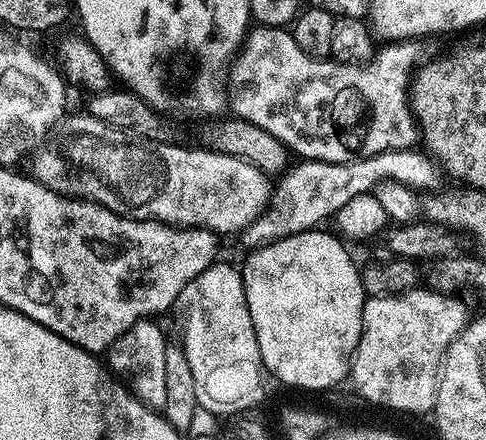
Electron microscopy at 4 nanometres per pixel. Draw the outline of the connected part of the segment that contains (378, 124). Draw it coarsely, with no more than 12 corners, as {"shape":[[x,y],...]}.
{"shape":[[248,28],[227,107],[302,160],[418,142],[418,44],[364,65]]}

